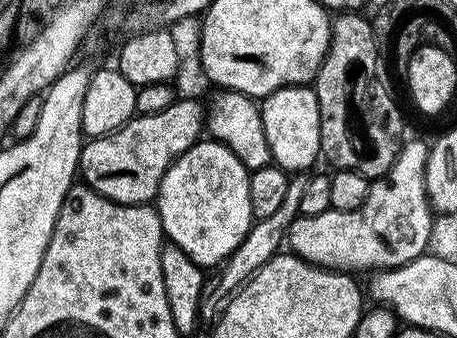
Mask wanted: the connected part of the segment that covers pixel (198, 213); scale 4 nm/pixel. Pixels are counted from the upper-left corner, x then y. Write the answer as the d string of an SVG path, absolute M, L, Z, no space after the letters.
M215 139L197 141L168 168L154 201L165 238L182 247L182 251L202 267L219 266L227 261L254 224L250 211L249 176L249 170L227 145L221 145Z

